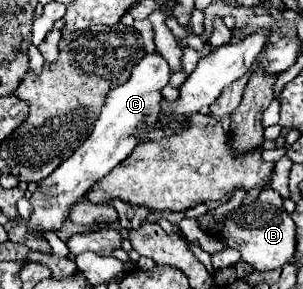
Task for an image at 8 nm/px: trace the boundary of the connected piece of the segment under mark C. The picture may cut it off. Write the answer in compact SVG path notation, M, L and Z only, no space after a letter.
M146 53L132 69L132 77L122 85L108 93L100 115L96 119L94 131L90 137L72 153L70 159L66 159L50 177L46 177L38 189L32 193L30 203L34 205L32 219L28 221L28 229L36 235L42 235L42 231L56 231L62 227L62 223L68 219L66 213L70 211L70 205L80 201L84 193L98 183L102 177L106 177L118 163L122 163L136 145L140 145L140 127L146 125L146 129L154 129L158 121L158 107L162 101L162 89L170 83L170 67L166 59L160 53Z

